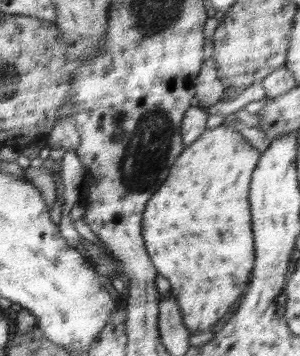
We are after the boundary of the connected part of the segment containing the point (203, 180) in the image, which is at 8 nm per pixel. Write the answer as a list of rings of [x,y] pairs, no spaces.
[[[226,124],[206,129],[177,157],[169,177],[155,191],[143,210],[143,239],[155,269],[169,279],[170,295],[175,297],[189,335],[212,330],[246,293],[253,267],[253,235],[249,211],[249,181],[260,153],[243,135]]]

